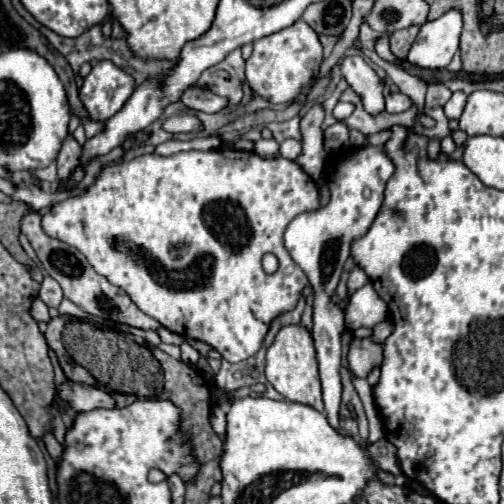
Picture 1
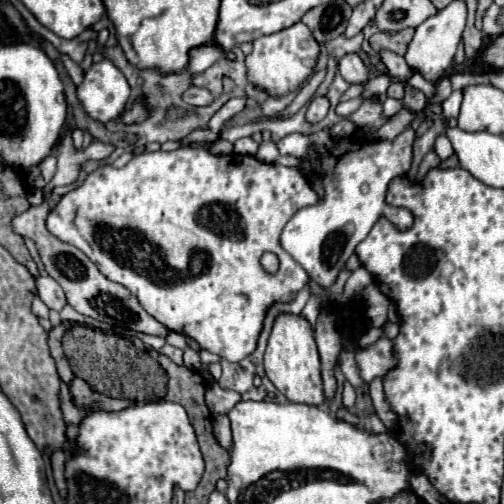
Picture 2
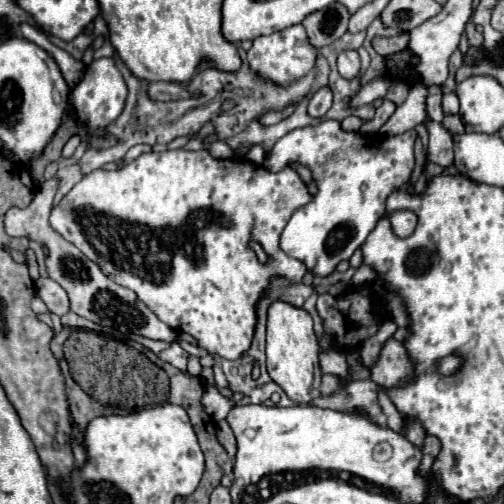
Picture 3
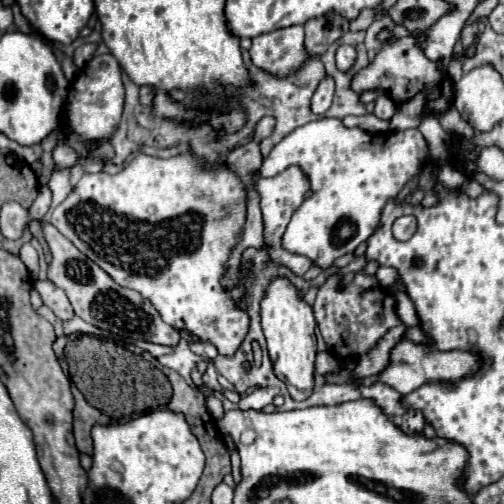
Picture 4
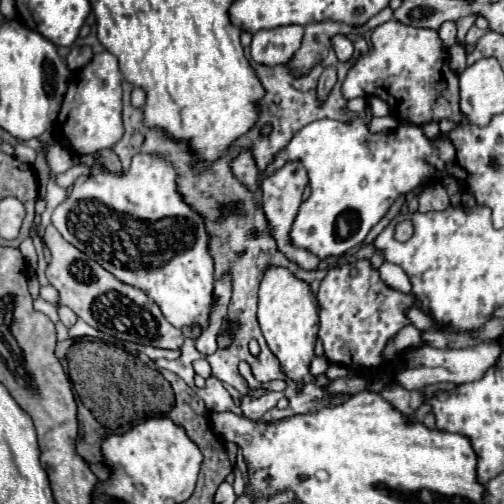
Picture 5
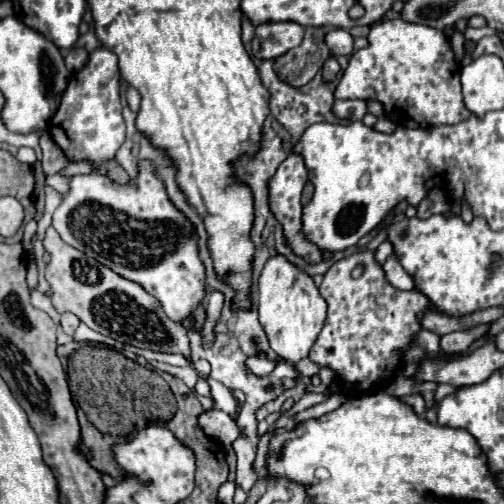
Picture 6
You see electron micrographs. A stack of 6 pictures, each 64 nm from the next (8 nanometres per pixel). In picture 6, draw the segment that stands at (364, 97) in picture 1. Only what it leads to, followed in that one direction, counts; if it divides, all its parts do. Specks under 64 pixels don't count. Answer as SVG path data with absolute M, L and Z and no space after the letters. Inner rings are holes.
M340 28L330 30L326 36L326 44L336 56L350 56L352 54L352 42L354 42L354 38L346 30L340 30Z

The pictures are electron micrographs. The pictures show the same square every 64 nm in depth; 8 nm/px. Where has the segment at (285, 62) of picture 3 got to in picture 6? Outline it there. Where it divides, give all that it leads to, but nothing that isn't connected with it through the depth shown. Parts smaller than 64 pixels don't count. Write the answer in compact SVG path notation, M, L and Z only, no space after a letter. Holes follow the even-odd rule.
M272 22L256 28L252 54L260 60L276 60L302 42L304 28L296 22Z

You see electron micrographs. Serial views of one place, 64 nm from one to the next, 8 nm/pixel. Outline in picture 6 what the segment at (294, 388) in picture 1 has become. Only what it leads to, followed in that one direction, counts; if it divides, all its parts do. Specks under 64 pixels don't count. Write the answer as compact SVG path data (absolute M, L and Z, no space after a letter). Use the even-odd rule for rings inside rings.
M274 256L266 262L258 282L258 320L268 336L270 348L288 364L296 364L308 356L320 328L324 326L326 302L320 296L314 280L292 266L284 256Z

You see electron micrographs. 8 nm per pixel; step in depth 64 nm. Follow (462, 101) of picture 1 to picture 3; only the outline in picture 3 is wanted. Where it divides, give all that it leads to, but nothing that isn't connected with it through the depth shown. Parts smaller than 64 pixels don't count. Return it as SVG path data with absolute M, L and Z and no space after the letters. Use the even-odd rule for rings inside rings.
M450 92L450 94L444 96L444 100L442 100L442 108L444 108L444 114L458 114L460 104L458 104L458 96L456 96L456 92Z

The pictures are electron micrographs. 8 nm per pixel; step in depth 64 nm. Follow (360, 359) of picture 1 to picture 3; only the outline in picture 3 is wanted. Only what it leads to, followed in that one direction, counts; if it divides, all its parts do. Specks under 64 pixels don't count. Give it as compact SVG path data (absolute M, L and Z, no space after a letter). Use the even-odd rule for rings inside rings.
M390 338L382 346L378 360L370 366L370 380L384 388L406 384L412 374L412 364L408 360L406 348L402 342Z

